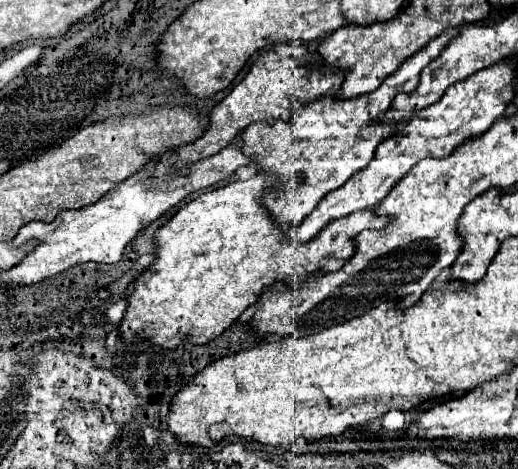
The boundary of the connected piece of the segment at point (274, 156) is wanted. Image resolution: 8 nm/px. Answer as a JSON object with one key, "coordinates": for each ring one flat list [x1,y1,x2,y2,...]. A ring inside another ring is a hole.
{"coordinates":[[451,27,447,29,447,33,427,43,419,53,403,61,403,65,373,93,357,95,353,99,323,95,319,99,313,99,311,103,295,101,295,111,289,123,275,121,271,125,261,121,251,123,243,131,243,147,247,149,247,153,255,153,255,163,261,167,261,171,269,171,283,181,283,191,265,195,265,207,277,219,277,223,299,225,329,191,341,187,347,179,351,179,371,163,377,145,393,135,393,127,377,119,391,109,395,95,407,93,415,89,415,85,419,85,421,69,429,61,433,61,439,55,441,45,447,45,453,37,457,37,461,29,463,27],[297,175,303,177,303,183,297,181]]}

